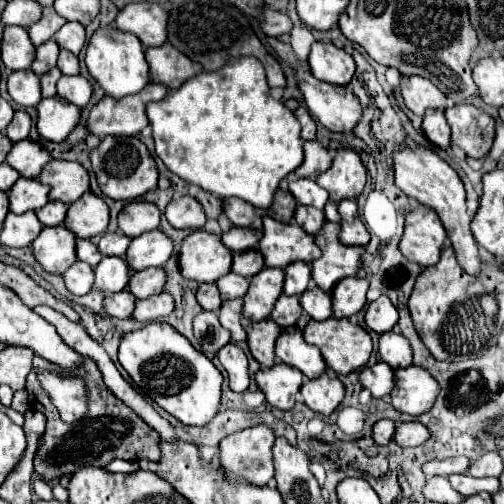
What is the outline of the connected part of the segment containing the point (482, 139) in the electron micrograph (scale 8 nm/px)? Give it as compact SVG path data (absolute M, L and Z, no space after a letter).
M462 104L446 110L446 120L452 128L452 142L470 158L482 158L494 142L494 118L472 104Z

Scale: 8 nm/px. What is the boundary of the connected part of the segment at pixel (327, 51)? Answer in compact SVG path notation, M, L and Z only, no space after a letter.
M326 42L312 44L308 64L310 64L312 74L318 80L328 82L328 84L346 86L356 72L354 58L342 48L336 48L334 44L326 44Z

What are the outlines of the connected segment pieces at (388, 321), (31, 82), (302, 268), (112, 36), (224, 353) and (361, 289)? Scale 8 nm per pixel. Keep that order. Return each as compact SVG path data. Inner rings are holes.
M380 296L378 300L370 302L366 308L366 324L370 330L384 334L390 332L392 326L398 322L398 310L390 302L388 296Z
M32 70L12 72L8 78L8 94L20 106L36 106L42 100L40 94L40 76Z
M294 262L288 268L284 268L286 272L286 282L284 282L284 294L286 296L300 296L310 282L310 264L302 264L302 262Z
M102 26L98 28L86 48L86 66L90 74L98 80L98 84L104 88L108 96L122 98L128 94L140 92L150 80L148 80L148 64L144 58L144 46L134 34L126 34L114 26Z
M228 342L220 352L218 352L218 360L224 366L224 370L228 372L228 380L230 380L230 388L234 392L244 392L248 390L250 378L248 378L248 358L244 354L242 348L238 348L234 342Z
M350 276L340 280L340 284L332 290L332 310L336 318L350 318L360 312L366 304L368 280Z

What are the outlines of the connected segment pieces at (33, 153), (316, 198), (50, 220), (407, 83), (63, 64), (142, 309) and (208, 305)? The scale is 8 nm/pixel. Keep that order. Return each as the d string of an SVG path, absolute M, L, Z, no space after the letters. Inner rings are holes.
M26 138L22 142L14 142L14 146L6 158L6 164L16 168L20 172L20 176L38 178L38 172L42 172L42 168L50 160L52 160L50 152L44 150L44 146L40 142L32 142L30 138Z
M298 178L298 180L290 182L290 192L294 194L296 202L304 204L304 206L324 208L324 204L328 200L328 192L324 188L320 188L314 178Z
M48 202L46 206L38 208L36 216L44 226L60 226L66 218L66 210L68 206L62 202Z
M404 76L400 88L404 104L418 116L424 116L428 108L444 108L446 104L446 96L422 76Z
M60 50L60 56L58 56L58 68L62 70L62 74L78 74L78 72L80 72L78 56L74 56L72 52Z
M162 292L146 300L136 300L134 318L140 322L154 322L162 316L168 316L172 310L174 310L174 298L168 292Z
M212 282L212 284L202 284L202 286L198 288L196 298L198 298L198 304L200 304L204 310L212 310L212 312L218 312L218 308L220 308L220 304L222 304L220 292L218 292L218 288L216 288L214 282Z

